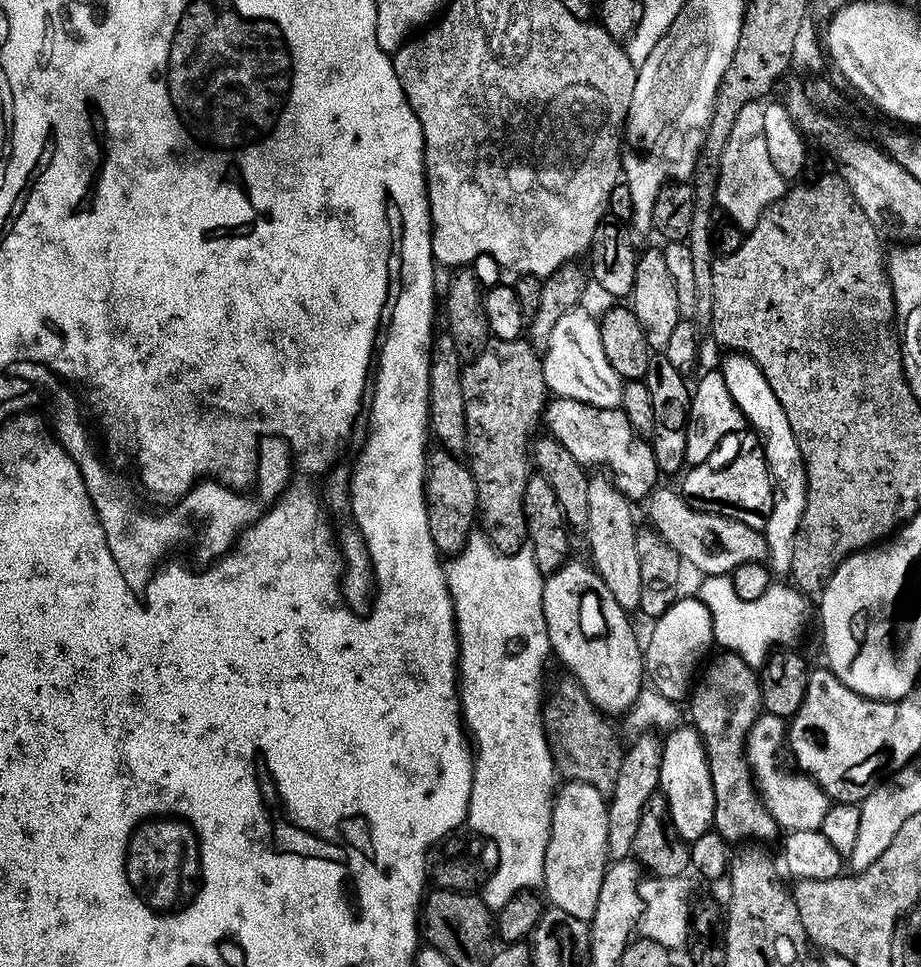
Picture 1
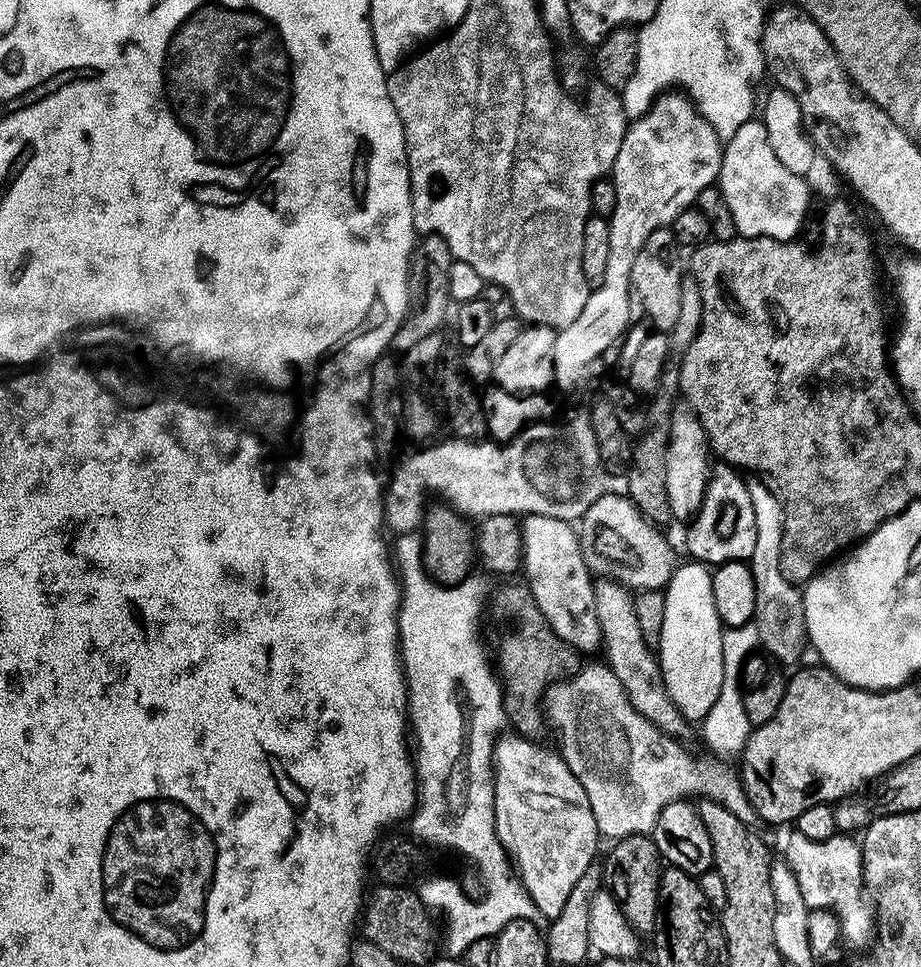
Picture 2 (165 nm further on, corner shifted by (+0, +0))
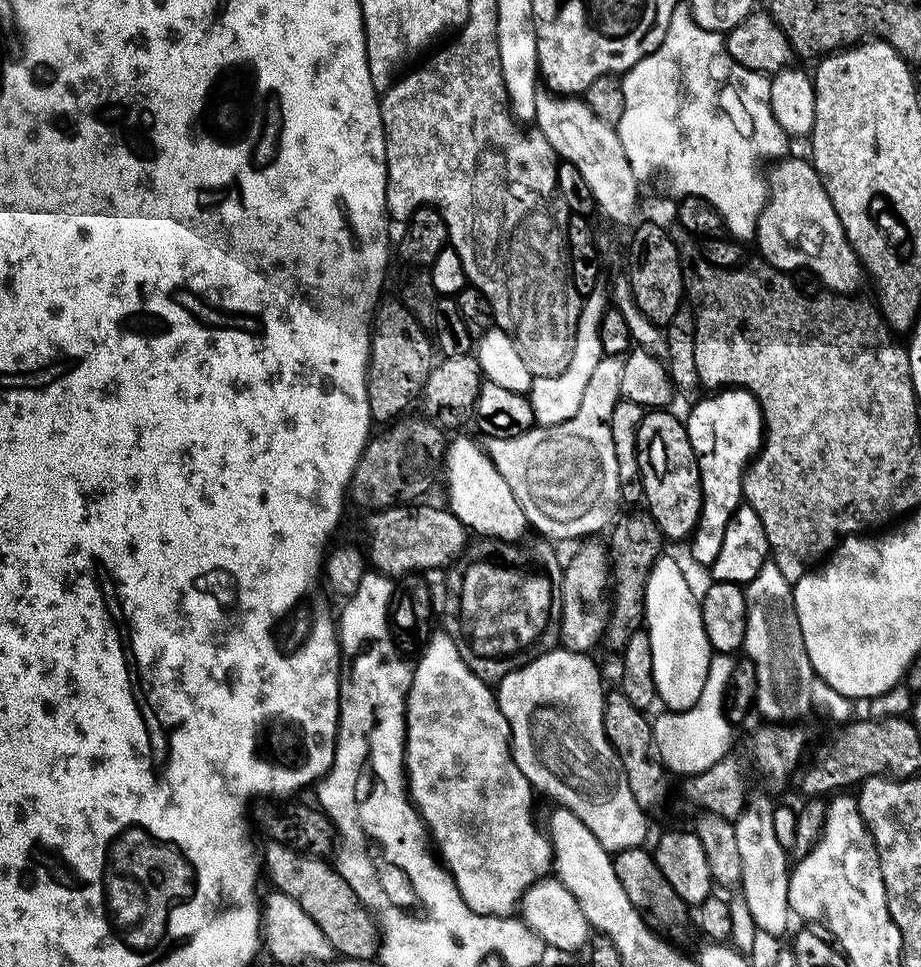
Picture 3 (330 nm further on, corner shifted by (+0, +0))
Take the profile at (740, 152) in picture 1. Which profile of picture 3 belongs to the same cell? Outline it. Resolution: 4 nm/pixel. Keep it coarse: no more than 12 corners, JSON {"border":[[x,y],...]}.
{"border":[[777,161],[756,223],[765,263],[836,294],[864,279],[811,161]]}

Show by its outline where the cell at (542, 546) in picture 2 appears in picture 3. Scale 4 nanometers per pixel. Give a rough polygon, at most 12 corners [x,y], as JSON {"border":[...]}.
{"border":[[466,436],[447,443],[446,507],[469,533],[519,541],[518,498]]}

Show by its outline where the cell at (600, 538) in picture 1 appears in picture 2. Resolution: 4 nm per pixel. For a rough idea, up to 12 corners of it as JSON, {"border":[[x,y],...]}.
{"border":[[594,584],[603,659],[642,718],[673,738],[690,722],[642,638],[633,593]]}

